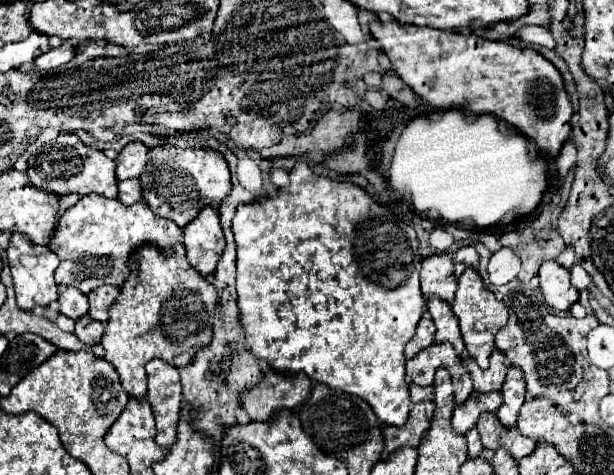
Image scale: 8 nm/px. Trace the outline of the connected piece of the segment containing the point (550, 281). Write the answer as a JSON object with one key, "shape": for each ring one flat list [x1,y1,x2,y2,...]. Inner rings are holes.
{"shape":[[544,262,538,270,538,278,548,306,556,310,568,310,578,300,578,290,570,284,570,272,558,262]]}

